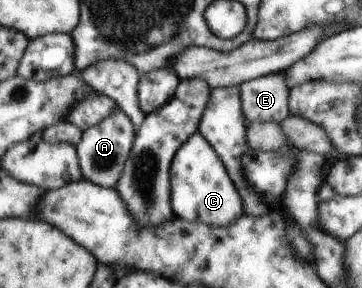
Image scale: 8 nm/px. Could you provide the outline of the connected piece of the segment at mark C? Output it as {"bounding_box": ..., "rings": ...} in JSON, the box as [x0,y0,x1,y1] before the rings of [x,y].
{"bounding_box":[171,131,243,226],"rings":[[[197,131],[178,150],[171,166],[172,206],[175,216],[180,219],[207,222],[209,226],[227,226],[237,222],[243,214],[243,201],[221,156],[215,154],[209,144]]]}

